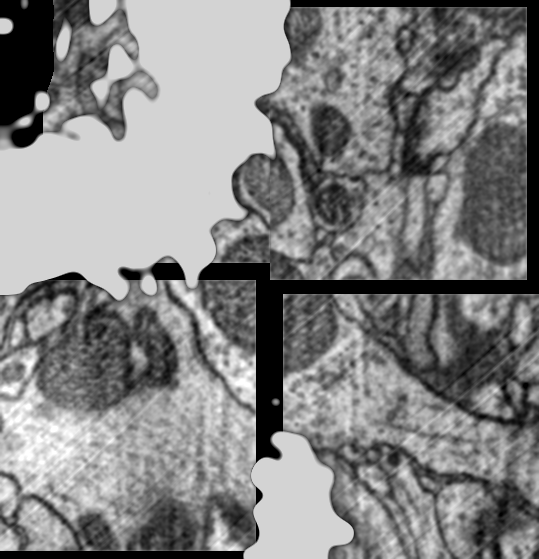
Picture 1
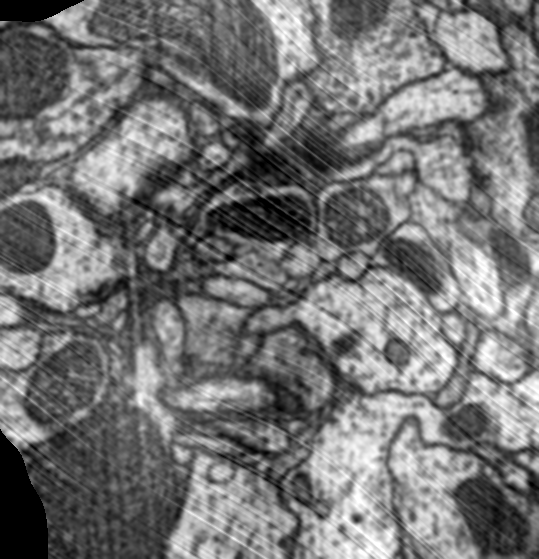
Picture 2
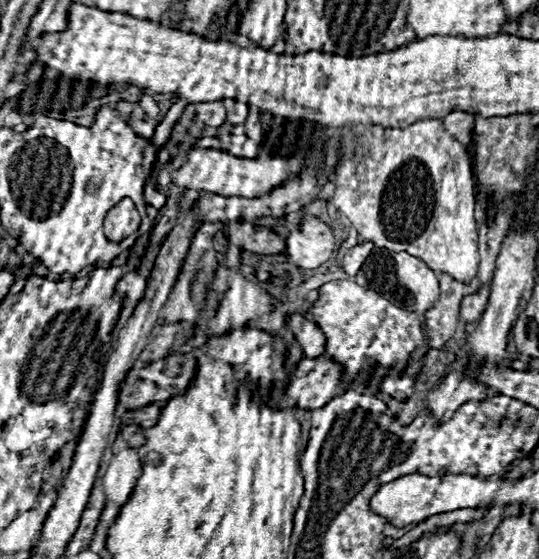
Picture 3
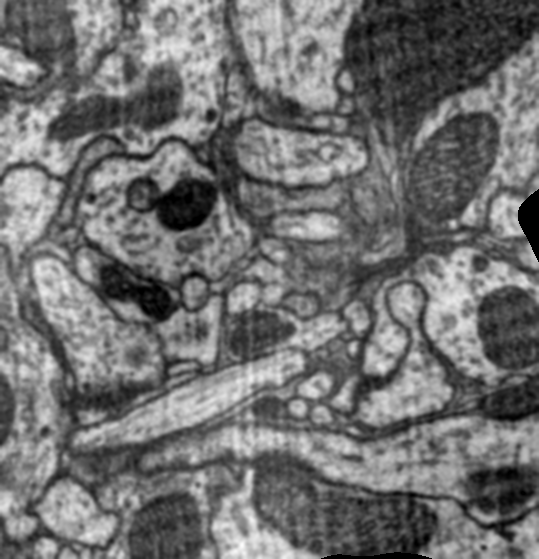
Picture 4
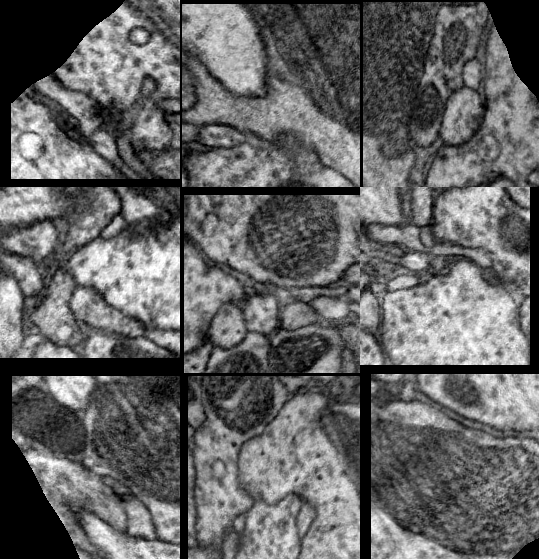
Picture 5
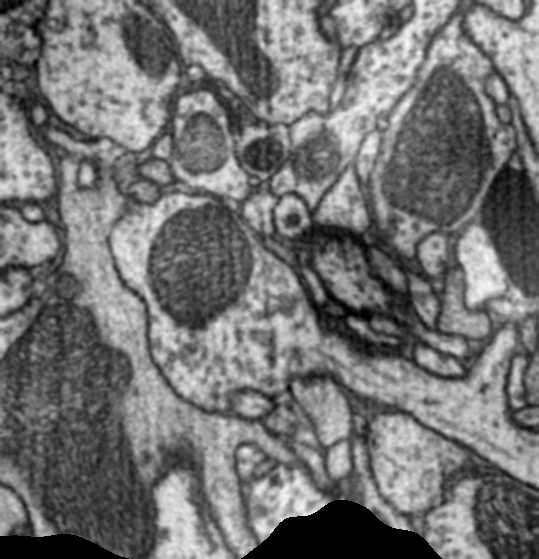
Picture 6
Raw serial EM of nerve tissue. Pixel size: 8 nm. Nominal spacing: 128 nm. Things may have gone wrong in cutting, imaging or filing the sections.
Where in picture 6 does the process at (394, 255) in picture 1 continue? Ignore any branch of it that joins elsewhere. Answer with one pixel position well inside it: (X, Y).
(321, 147)

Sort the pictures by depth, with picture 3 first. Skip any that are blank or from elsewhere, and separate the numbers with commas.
3, 4, 2, 5, 6, 1

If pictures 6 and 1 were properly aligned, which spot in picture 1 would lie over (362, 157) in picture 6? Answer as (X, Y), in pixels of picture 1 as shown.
(428, 200)

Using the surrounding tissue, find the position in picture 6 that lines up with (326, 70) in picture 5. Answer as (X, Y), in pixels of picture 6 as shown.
(108, 407)

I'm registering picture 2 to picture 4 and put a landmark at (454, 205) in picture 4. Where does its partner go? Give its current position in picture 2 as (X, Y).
(68, 349)

